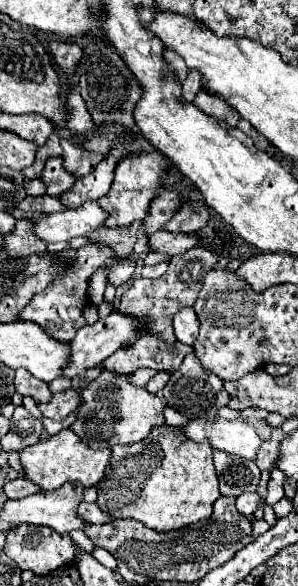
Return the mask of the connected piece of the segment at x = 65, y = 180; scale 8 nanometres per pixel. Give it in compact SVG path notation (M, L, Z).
M54 157L46 163L46 169L42 173L42 181L48 187L48 195L62 195L70 185L74 185L76 177L64 169L62 157Z

